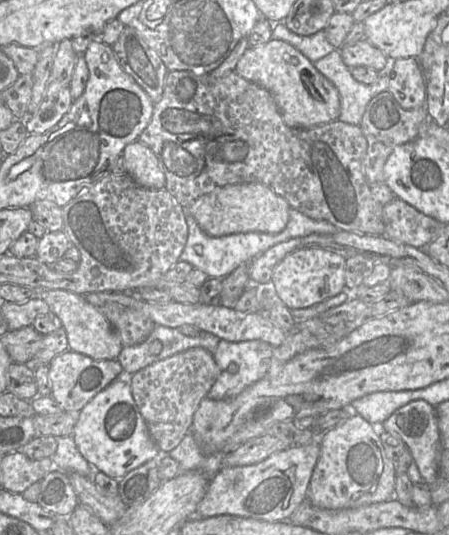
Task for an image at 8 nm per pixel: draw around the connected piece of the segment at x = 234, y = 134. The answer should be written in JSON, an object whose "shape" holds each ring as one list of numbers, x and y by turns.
{"shape":[[168,71,165,77,162,97,154,104,151,120,139,135,137,141,145,144,156,156,165,176,164,190,182,207,188,207,199,197,219,187,234,184,259,183,269,187,276,195,284,198,291,208,312,219,329,222,343,231,376,236,384,235,383,205,373,198,370,191,370,184,367,182,363,172,363,160,367,151,367,140,359,125,351,125,335,120,309,129,291,128,283,122,271,93,263,87,242,78,235,71,228,73,220,79,211,77,209,73,195,75,190,71]]}

